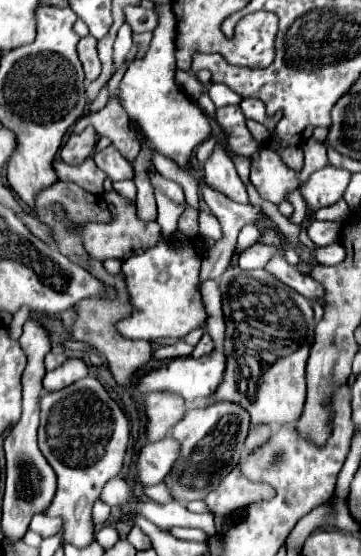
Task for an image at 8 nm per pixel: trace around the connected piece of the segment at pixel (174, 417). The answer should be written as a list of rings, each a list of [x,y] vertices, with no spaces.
[[[151,392],[145,396],[145,414],[149,418],[147,424],[147,440],[155,442],[169,434],[169,430],[183,418],[187,406],[179,394],[171,392]]]

